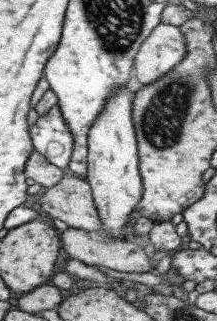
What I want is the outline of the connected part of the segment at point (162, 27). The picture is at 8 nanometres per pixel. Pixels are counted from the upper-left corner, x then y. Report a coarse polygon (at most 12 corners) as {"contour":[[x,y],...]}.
{"contour":[[161,22],[135,56],[135,79],[149,85],[185,59],[180,27]]}

